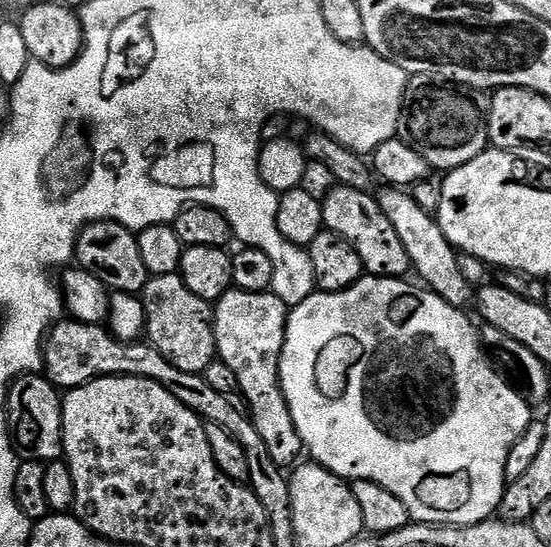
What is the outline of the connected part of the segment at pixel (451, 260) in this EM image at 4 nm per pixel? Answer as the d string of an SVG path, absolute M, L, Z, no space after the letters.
M383 186L381 188L380 192L377 192L379 205L385 218L389 218L393 230L397 230L397 238L401 238L401 246L405 246L405 254L409 254L414 275L419 275L418 279L430 291L437 293L454 308L466 309L470 300L472 303L473 289L471 283L461 274L460 253L445 238L445 234L441 234L441 226L436 217L430 212L421 210L421 206L413 202L410 191L402 187Z

